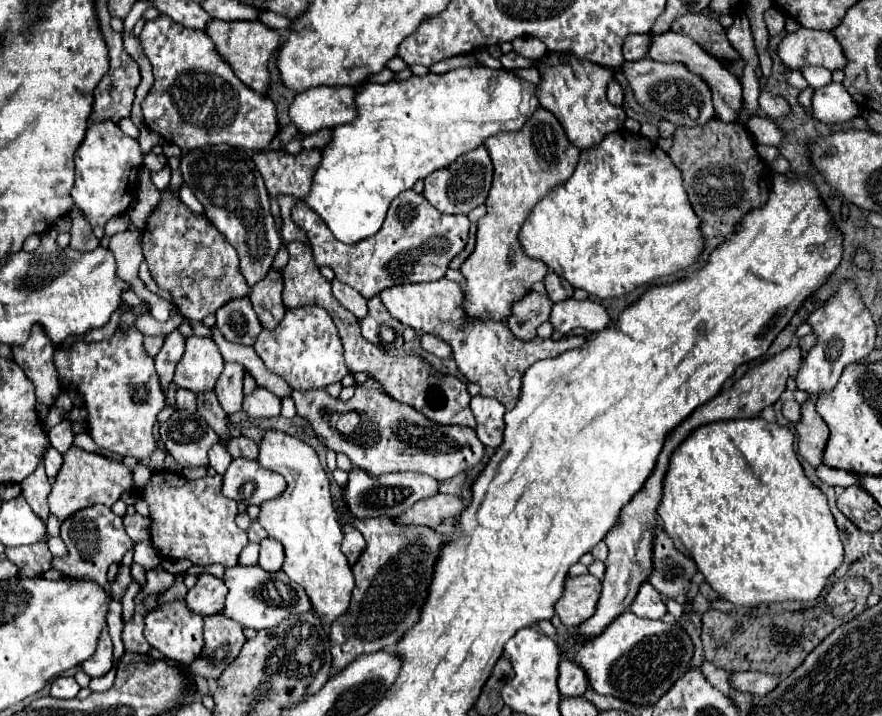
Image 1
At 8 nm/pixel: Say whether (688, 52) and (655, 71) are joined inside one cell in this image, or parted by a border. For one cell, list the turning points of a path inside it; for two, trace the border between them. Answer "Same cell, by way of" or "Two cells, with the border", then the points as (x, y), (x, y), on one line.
Two cells, with the border (648, 56), (654, 59), (654, 61), (683, 63), (690, 71), (696, 72), (704, 79), (712, 90), (715, 118)

